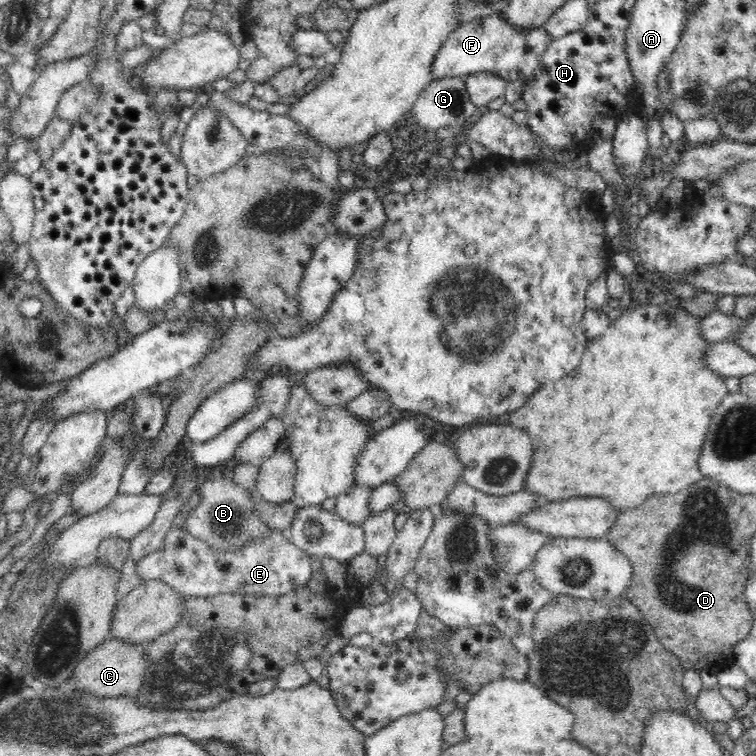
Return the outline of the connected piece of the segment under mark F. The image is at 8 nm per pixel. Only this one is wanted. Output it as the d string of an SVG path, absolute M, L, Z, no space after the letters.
M498 10L490 16L462 24L448 35L434 58L432 78L466 78L482 72L501 76L506 82L520 80L525 84L540 65L540 58L550 42L550 35L543 26L532 30L516 28L508 24L503 11Z

